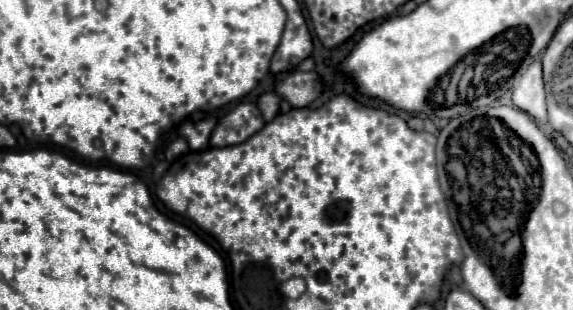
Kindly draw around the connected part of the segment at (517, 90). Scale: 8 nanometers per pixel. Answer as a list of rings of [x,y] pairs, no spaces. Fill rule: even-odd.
[[[535,60],[521,82],[513,88],[513,104],[535,118],[539,126],[547,124],[547,110],[545,110],[545,90],[543,90],[543,74],[541,62]]]

